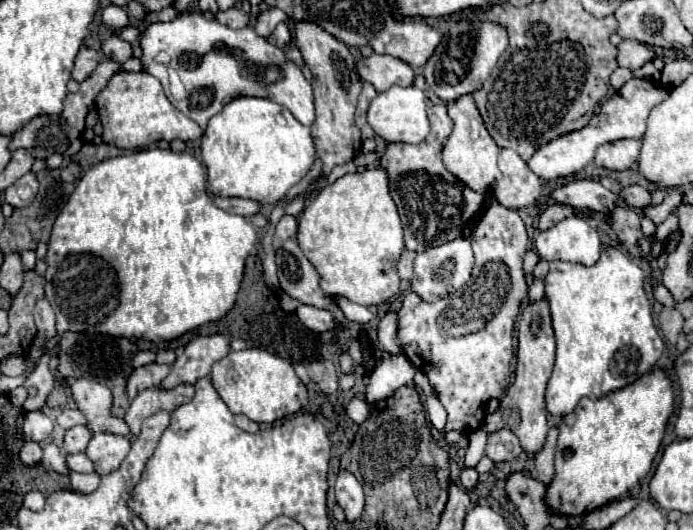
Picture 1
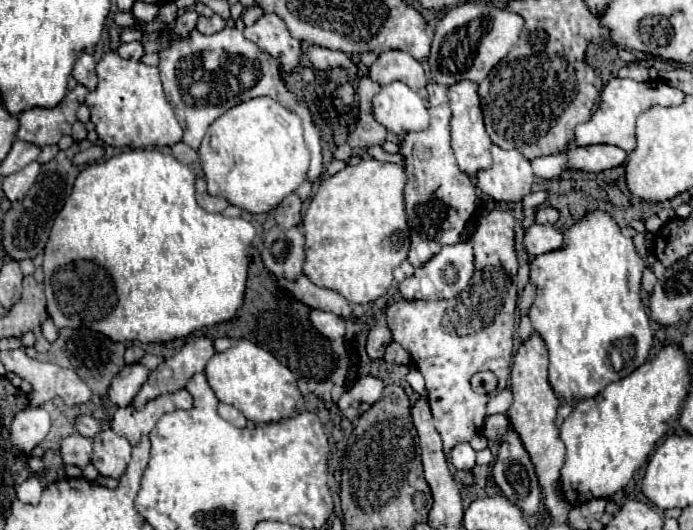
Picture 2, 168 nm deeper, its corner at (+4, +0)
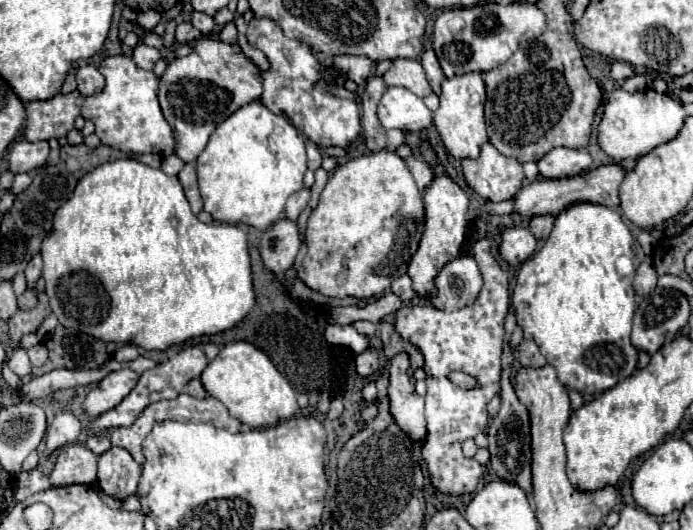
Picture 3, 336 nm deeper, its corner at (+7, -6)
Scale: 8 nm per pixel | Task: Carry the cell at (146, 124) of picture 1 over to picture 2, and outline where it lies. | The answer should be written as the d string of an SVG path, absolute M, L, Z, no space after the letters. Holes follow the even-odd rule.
M107 52L97 64L97 76L99 84L85 98L85 104L91 112L91 122L105 144L115 148L161 148L181 140L183 128L165 100L159 70L155 66L147 66L139 60L125 60L117 52Z

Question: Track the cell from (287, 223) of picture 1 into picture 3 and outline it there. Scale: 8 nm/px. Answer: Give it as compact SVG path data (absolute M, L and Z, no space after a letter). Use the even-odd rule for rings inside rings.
M302 188L302 190L298 190L296 194L292 194L292 196L288 198L288 202L286 202L284 218L296 222L296 220L298 220L298 214L306 208L308 200L310 200L310 190L304 190L304 188Z

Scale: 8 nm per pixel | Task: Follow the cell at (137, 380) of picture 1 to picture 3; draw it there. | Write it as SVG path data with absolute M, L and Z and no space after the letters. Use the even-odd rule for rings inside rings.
M122 369L118 372L110 372L84 400L84 410L90 416L100 416L112 408L116 408L136 386L138 374L134 370Z

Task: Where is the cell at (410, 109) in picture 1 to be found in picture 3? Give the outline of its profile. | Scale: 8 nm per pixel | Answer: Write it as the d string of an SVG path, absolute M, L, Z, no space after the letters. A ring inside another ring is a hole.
M388 88L378 104L378 118L384 128L422 132L432 126L432 112L406 88Z

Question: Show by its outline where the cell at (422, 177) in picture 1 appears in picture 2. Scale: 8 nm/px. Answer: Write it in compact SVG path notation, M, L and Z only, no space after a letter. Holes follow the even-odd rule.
M429 82L427 92L429 92L431 124L421 132L407 132L401 144L401 154L407 160L405 208L411 224L411 250L407 260L415 268L431 260L445 244L457 244L467 220L477 208L477 196L471 178L459 170L449 144L451 108L447 98L447 88Z

